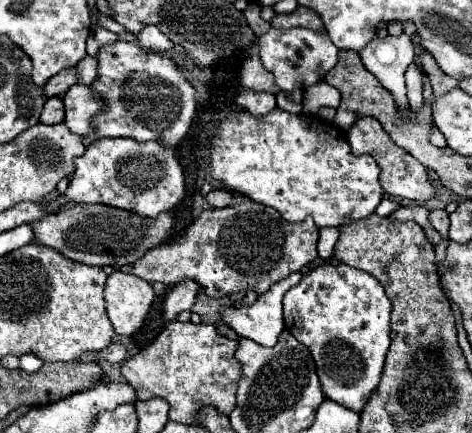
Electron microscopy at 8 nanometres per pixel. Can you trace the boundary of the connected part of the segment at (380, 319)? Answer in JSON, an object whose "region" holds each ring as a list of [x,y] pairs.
{"region":[[[318,265],[304,273],[302,281],[284,295],[286,329],[290,329],[290,333],[310,349],[326,399],[356,413],[364,409],[372,391],[380,383],[384,357],[390,347],[390,311],[390,299],[386,297],[384,287],[378,283],[378,279],[374,279],[366,271],[352,269],[350,265]]]}

